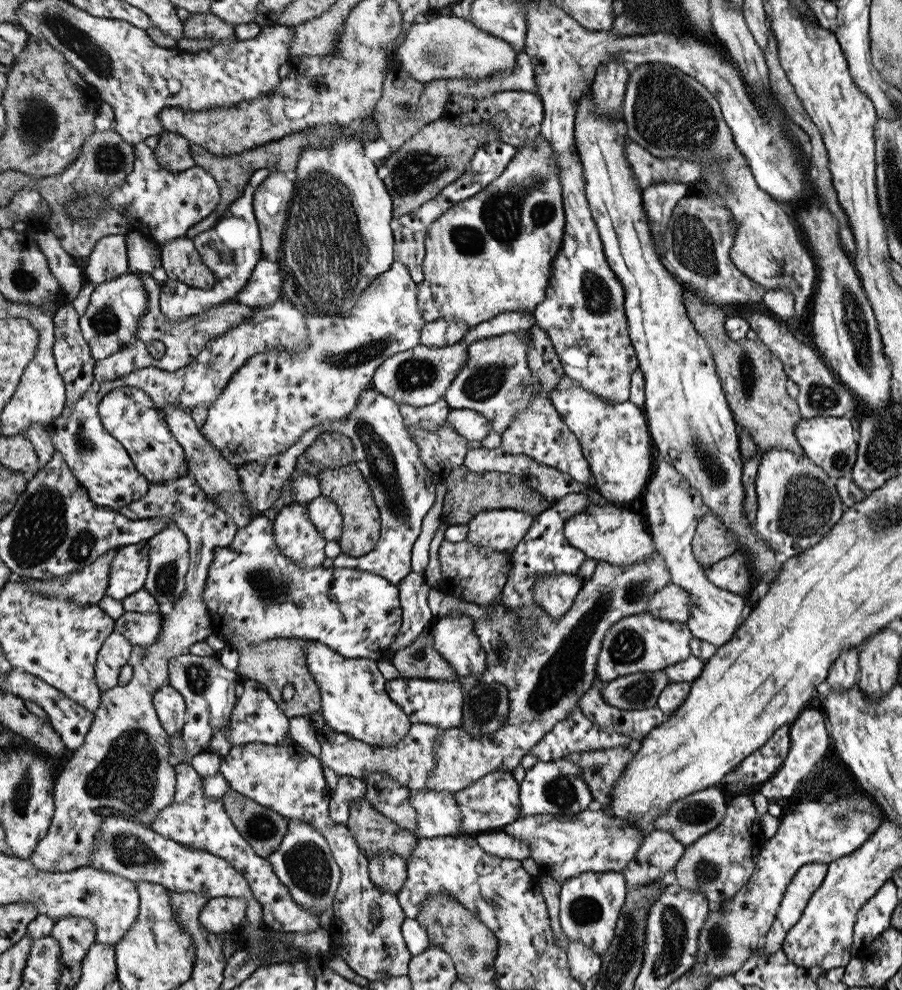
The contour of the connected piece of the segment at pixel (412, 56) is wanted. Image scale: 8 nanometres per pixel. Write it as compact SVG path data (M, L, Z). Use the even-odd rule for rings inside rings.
M437 12L437 18L427 22L419 20L407 30L405 40L399 48L395 48L401 70L417 80L417 82L433 82L433 80L453 80L461 76L469 78L485 78L497 74L501 70L513 72L517 64L517 52L511 44L501 38L495 38L483 30L479 30L473 22L465 22L461 16L443 16Z

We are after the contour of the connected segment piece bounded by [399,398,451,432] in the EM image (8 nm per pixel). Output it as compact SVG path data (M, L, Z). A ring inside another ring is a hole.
M441 398L439 402L429 406L407 406L405 402L401 402L399 412L403 416L403 422L413 420L413 422L419 422L423 428L427 428L427 432L435 432L435 428L445 424L447 416L451 414L451 408L447 400Z

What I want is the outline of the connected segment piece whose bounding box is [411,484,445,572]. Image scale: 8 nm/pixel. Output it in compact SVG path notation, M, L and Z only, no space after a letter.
M437 484L437 504L429 510L429 514L425 516L423 520L423 530L421 530L421 536L419 540L415 542L413 546L413 560L411 560L411 566L413 570L411 572L423 572L427 568L427 562L429 562L429 542L431 538L435 536L441 520L443 520L443 502L441 498L445 496L445 484Z

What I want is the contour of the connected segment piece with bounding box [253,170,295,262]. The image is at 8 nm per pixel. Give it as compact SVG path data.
M271 172L265 178L265 186L257 190L257 222L261 232L263 258L277 262L281 256L281 234L285 216L289 216L289 200L293 194L293 182L285 178L285 172Z

